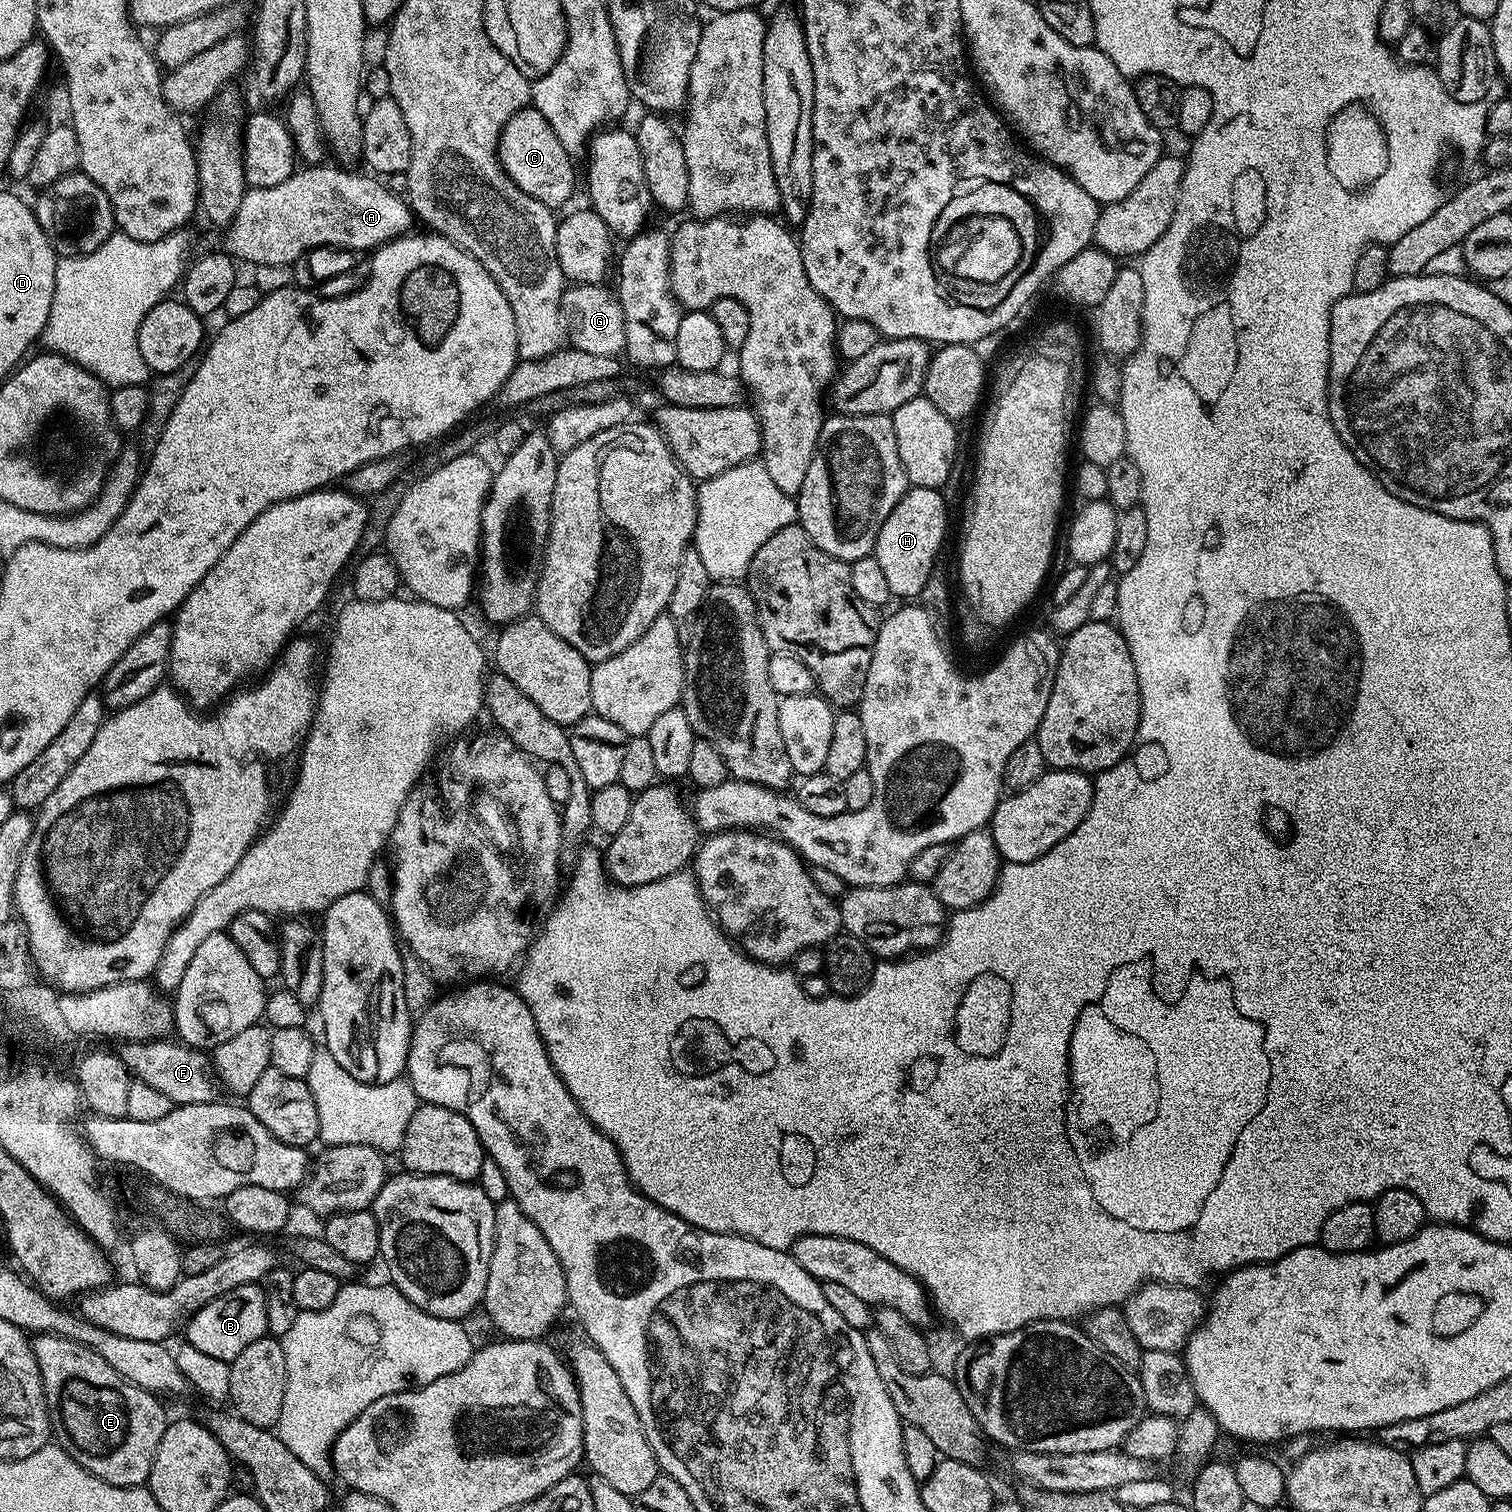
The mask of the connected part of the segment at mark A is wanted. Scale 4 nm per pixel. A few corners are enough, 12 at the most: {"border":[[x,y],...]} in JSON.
{"border":[[304,166],[248,188],[237,261],[375,249],[414,213],[375,175]]}

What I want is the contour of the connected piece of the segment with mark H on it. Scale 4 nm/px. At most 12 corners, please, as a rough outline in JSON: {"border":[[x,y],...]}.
{"border":[[909,487],[874,555],[893,597],[919,597],[938,566],[948,504]]}

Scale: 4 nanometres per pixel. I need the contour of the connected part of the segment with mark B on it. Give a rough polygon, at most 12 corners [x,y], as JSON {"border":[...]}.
{"border":[[263,1287],[198,1309],[187,1343],[231,1362],[268,1335]]}

